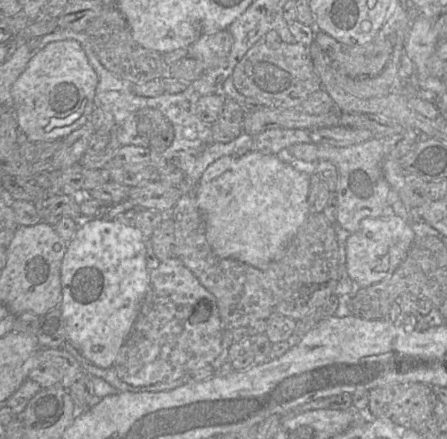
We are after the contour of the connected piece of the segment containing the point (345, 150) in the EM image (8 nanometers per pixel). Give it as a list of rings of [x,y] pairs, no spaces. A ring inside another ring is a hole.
[[[378,137],[347,147],[298,143],[288,149],[297,160],[304,162],[329,161],[337,167],[339,171],[338,187],[335,193],[337,223],[350,233],[358,231],[362,219],[381,217],[386,205],[392,206],[396,200],[400,200],[383,175],[383,142]]]

